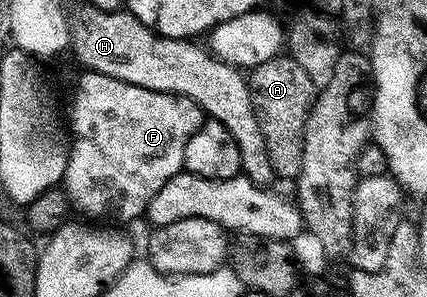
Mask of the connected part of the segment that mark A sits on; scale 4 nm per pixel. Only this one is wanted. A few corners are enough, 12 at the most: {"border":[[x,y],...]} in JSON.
{"border":[[280,55],[250,70],[276,178],[298,178],[317,86]]}

